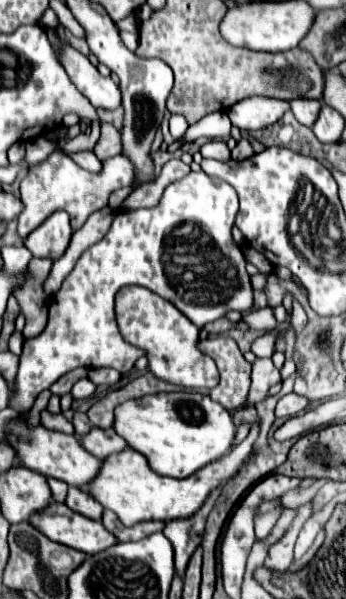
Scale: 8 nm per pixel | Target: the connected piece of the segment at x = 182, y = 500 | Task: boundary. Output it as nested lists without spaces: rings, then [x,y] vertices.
[[[256,420],[252,430],[248,432],[246,440],[242,444],[238,444],[236,448],[232,448],[232,452],[228,456],[206,464],[202,470],[194,472],[188,478],[160,476],[154,470],[150,470],[148,462],[142,454],[138,454],[132,448],[126,448],[118,454],[110,454],[102,462],[98,476],[88,484],[88,492],[104,508],[112,510],[124,526],[134,526],[134,524],[144,522],[144,520],[164,520],[164,522],[168,522],[168,520],[176,520],[176,518],[188,518],[204,504],[208,494],[220,482],[224,482],[226,478],[232,478],[238,472],[244,458],[250,454],[252,446],[258,438],[258,432],[260,432],[260,422]]]

